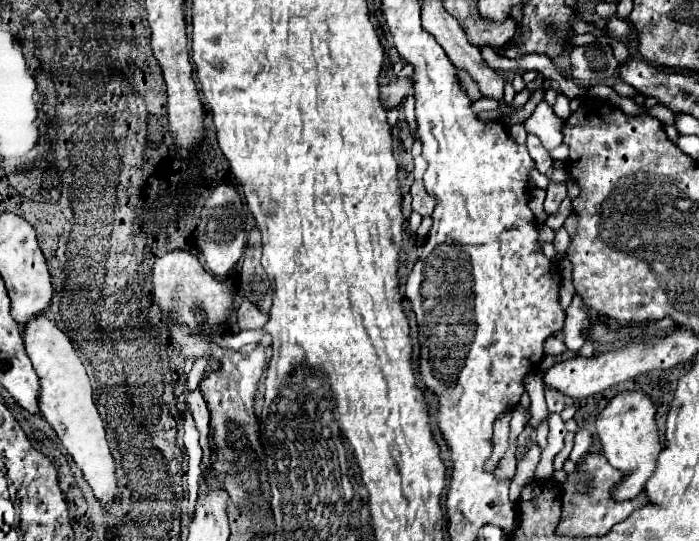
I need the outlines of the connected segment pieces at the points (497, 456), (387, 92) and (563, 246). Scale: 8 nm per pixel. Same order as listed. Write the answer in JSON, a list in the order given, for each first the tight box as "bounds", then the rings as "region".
[{"bounds":[485,412,511,471],"region":[[[503,412],[503,414],[499,414],[499,418],[495,420],[495,432],[493,432],[493,451],[485,465],[487,471],[492,471],[507,451],[509,420],[511,420],[511,412]]]},{"bounds":[379,80,411,110],"region":[[[393,80],[387,84],[381,84],[379,88],[379,100],[383,102],[385,110],[391,110],[403,102],[405,96],[411,94],[411,80]]]},{"bounds":[553,228,569,254],"region":[[[559,228],[559,230],[555,230],[553,246],[555,246],[555,250],[557,250],[559,254],[563,254],[563,252],[567,250],[567,246],[569,246],[569,234],[567,234],[567,230],[565,230],[565,228]]]}]

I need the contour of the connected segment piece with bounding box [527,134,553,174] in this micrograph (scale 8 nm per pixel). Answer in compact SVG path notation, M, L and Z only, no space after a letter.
M529 134L529 136L527 136L527 148L529 148L531 158L533 158L533 160L535 160L535 164L537 164L537 170L539 170L541 174L545 174L545 172L551 168L551 164L553 164L553 160L551 160L549 152L541 146L539 138L537 138L537 136L533 136L533 134Z

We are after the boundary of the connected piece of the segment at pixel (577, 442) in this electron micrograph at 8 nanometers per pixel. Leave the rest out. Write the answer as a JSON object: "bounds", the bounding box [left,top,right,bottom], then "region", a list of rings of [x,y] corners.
{"bounds":[569,429,593,464],"region":[[[580,429],[574,438],[574,446],[570,453],[569,459],[577,464],[579,460],[583,459],[583,456],[590,451],[592,447],[593,441],[591,438],[591,434],[585,430]]]}

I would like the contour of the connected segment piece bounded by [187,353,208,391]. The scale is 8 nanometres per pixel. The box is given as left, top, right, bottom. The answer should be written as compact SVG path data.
M205 353L204 356L199 358L193 365L189 375L188 375L188 388L190 391L193 391L198 388L198 383L203 375L203 372L207 365L208 353Z

